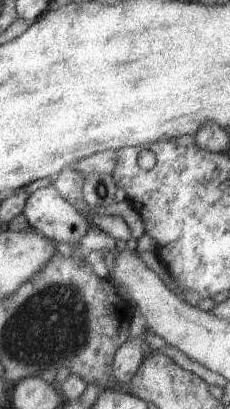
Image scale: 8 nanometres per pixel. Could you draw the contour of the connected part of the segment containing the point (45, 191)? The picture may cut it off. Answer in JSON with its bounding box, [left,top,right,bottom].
[25,182,91,242]

